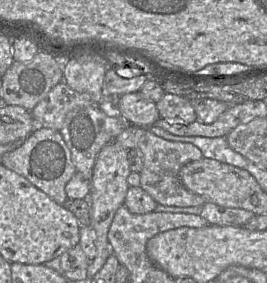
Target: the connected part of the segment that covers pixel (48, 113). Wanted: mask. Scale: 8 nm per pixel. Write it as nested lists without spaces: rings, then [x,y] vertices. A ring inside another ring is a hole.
[[[64,81],[55,85],[31,111],[35,130],[42,127],[59,131],[68,112],[78,107],[98,106],[87,93],[79,93]]]

